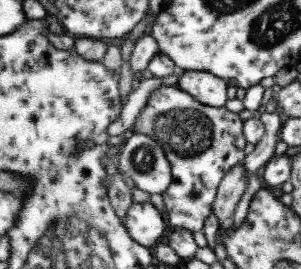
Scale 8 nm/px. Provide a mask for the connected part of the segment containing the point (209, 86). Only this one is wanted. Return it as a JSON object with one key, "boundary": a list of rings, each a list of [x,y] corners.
{"boundary":[[[183,70],[177,85],[205,105],[223,107],[228,104],[228,80],[217,77],[217,74],[205,70]]]}

